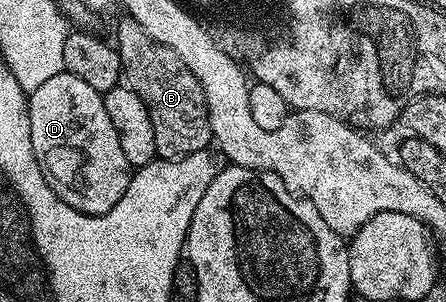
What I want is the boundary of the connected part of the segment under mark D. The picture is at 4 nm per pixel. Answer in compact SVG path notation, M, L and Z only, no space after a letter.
M65 73L56 77L48 77L40 89L29 92L28 121L32 125L32 153L44 173L44 181L48 181L48 189L60 197L72 209L80 209L80 213L103 215L124 197L124 189L128 189L132 168L128 157L124 157L124 149L120 149L120 137L116 137L116 129L112 129L112 120L108 117L108 109L104 109L103 92L92 89L80 77Z

